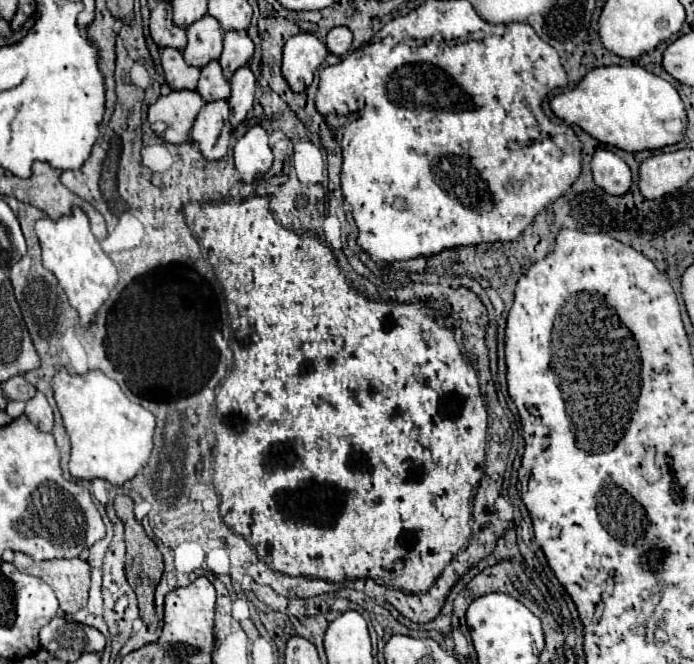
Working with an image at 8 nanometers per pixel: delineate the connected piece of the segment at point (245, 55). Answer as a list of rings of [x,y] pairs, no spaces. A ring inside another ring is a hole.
[[[246,31],[224,33],[224,51],[222,57],[218,59],[224,77],[230,79],[236,73],[236,69],[246,67],[248,61],[252,59],[252,53],[254,53],[254,43],[246,35]]]

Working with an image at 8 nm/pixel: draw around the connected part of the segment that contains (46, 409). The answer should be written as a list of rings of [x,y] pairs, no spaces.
[[[36,391],[36,395],[26,401],[26,417],[28,417],[40,431],[52,433],[52,429],[54,429],[54,415],[52,415],[52,409],[50,409],[50,405],[48,405],[44,393]]]

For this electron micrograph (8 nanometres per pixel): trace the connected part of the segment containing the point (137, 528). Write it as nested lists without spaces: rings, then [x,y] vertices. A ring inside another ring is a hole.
[[[120,495],[120,497],[114,499],[116,515],[124,523],[124,531],[126,531],[126,575],[128,575],[128,583],[136,591],[142,621],[146,623],[148,631],[154,631],[158,627],[158,617],[156,617],[156,611],[154,611],[154,589],[156,589],[156,585],[158,585],[158,581],[162,577],[164,561],[162,561],[162,553],[158,551],[154,541],[146,535],[140,521],[136,521],[136,517],[132,513],[132,505],[134,503],[132,503],[132,499],[128,495]]]

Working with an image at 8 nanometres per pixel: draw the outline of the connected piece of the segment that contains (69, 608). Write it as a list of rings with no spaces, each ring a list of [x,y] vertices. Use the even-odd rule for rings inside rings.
[[[16,553],[14,565],[18,571],[40,577],[46,581],[60,603],[64,613],[80,611],[88,601],[90,571],[84,559],[52,559],[52,561],[34,561],[24,553]]]

